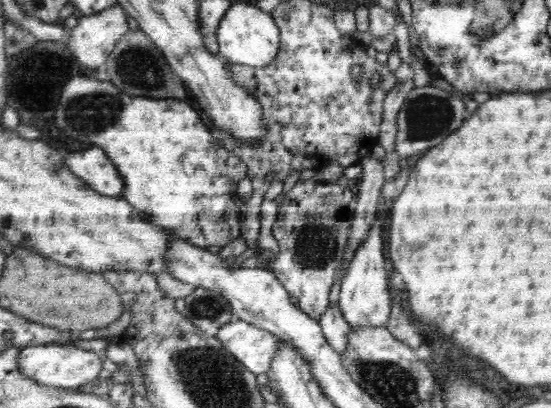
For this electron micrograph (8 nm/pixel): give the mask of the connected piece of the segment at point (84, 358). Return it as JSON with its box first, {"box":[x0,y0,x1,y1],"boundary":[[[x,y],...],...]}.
{"box":[18,344,103,390],"boundary":[[[45,344],[23,348],[18,366],[25,376],[43,385],[68,390],[81,387],[81,385],[99,378],[99,372],[103,369],[103,361],[101,353],[83,351],[83,349],[77,349],[74,346]]]}

